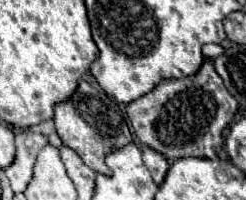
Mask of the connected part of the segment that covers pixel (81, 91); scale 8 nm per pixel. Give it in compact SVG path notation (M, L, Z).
M85 81L79 83L77 91L69 101L55 105L53 119L63 145L71 147L83 159L83 163L91 167L95 173L109 175L109 167L105 165L105 155L125 147L131 141L131 131L123 119L119 105L111 97L107 97L103 89L95 89Z

